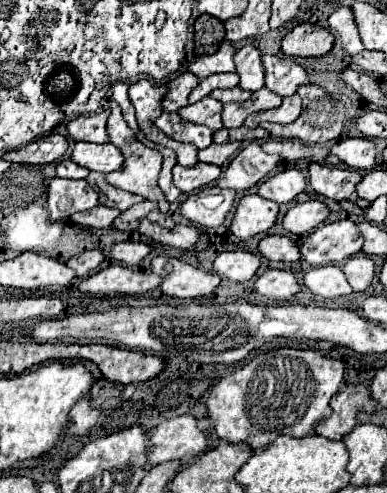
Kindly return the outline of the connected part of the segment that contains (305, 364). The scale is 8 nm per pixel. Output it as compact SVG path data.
M274 349L254 357L248 365L236 369L234 373L222 377L210 389L206 401L208 417L214 421L214 433L218 439L228 443L248 443L254 451L264 451L278 435L306 437L314 427L330 417L330 397L338 391L344 377L344 365L336 359L324 357L312 349Z

